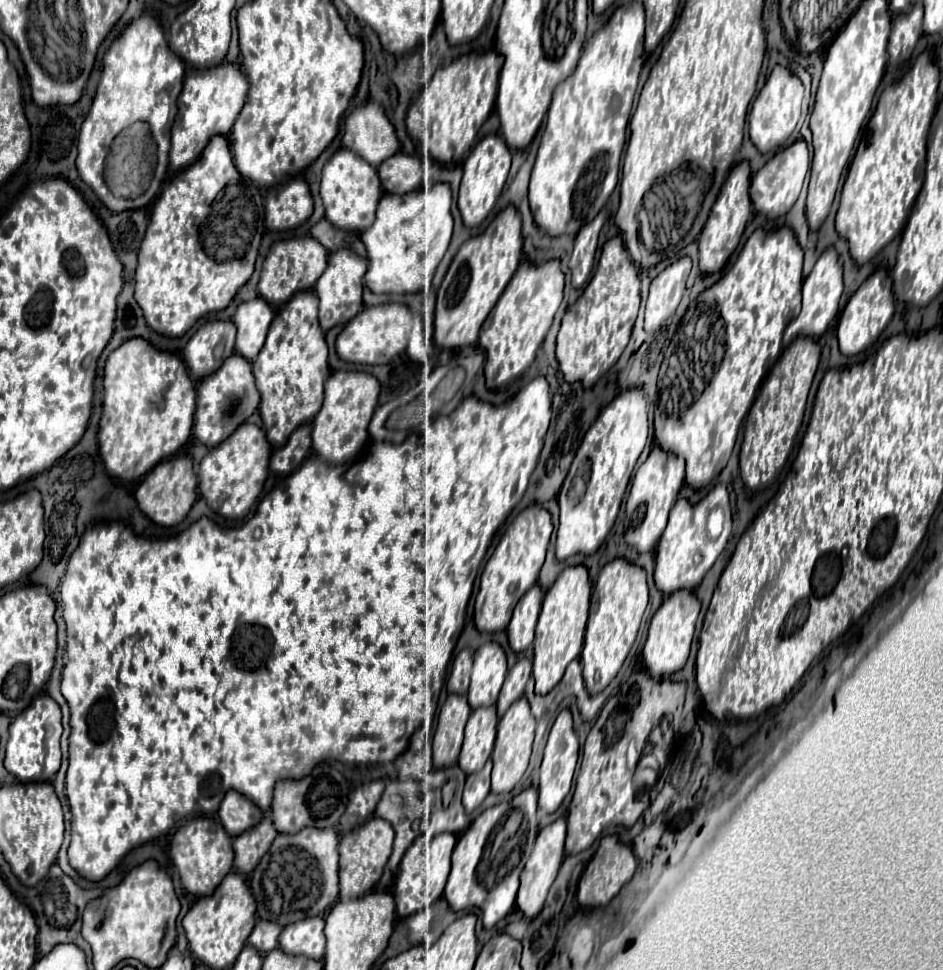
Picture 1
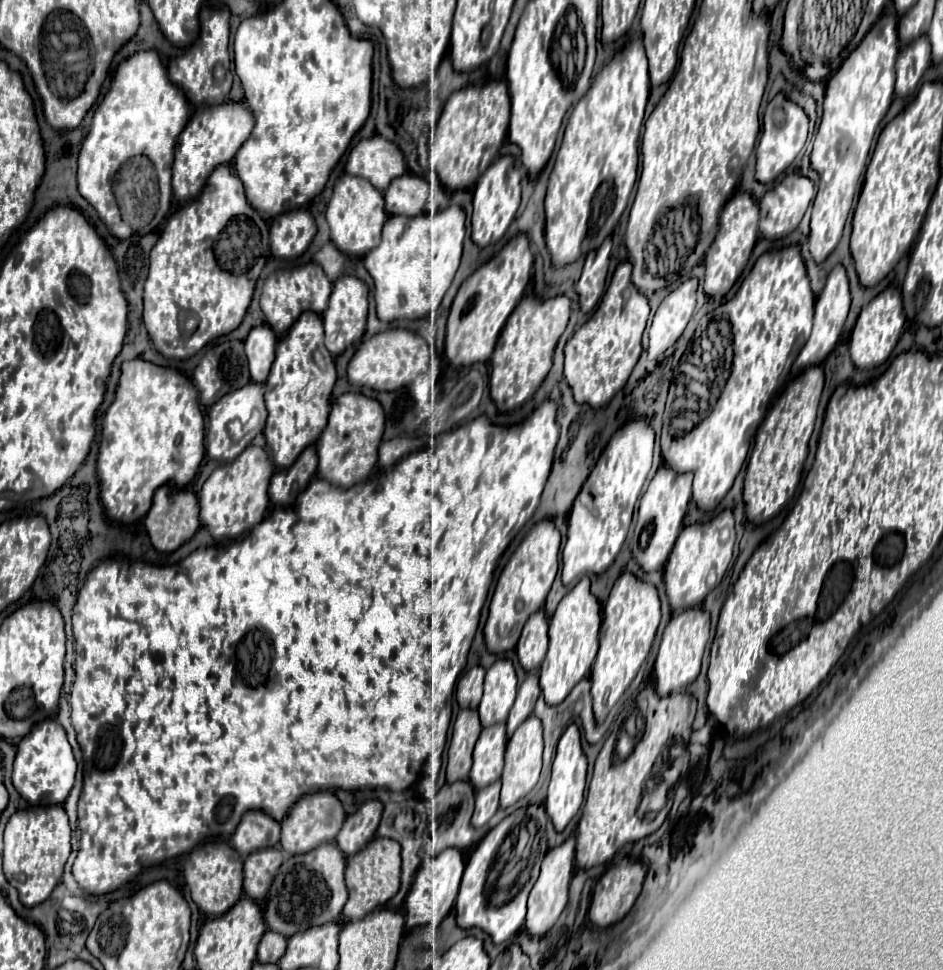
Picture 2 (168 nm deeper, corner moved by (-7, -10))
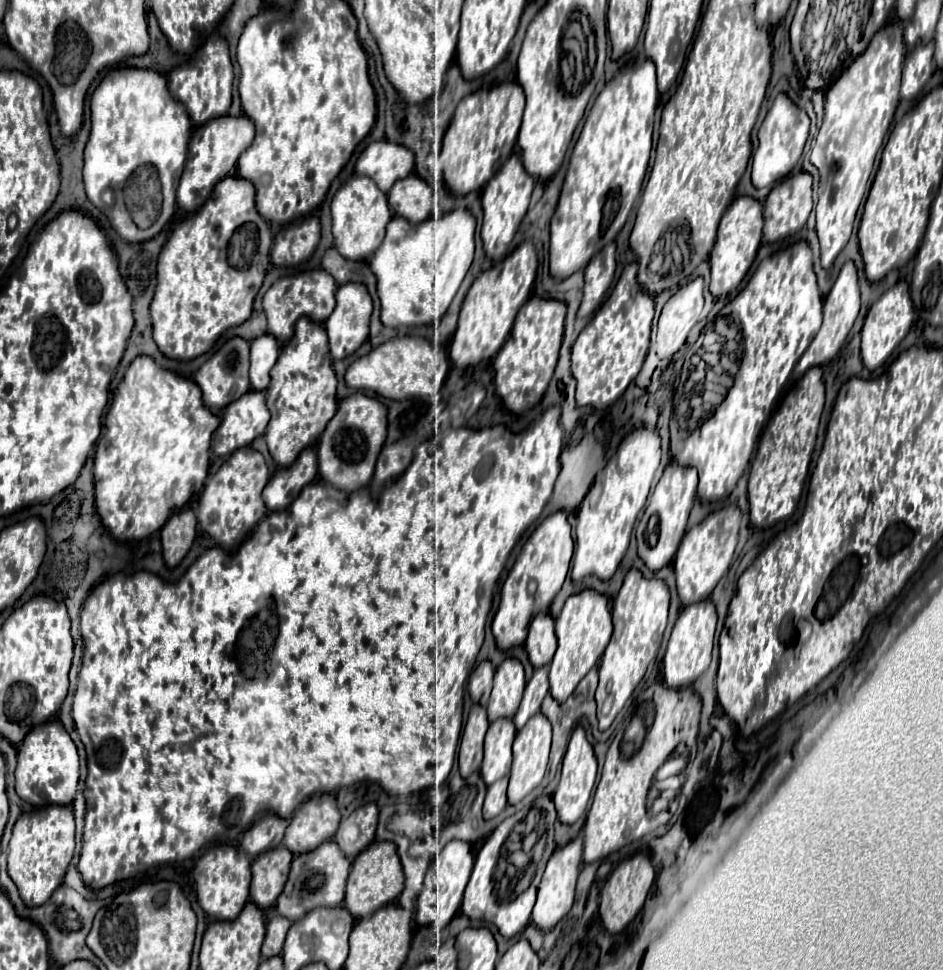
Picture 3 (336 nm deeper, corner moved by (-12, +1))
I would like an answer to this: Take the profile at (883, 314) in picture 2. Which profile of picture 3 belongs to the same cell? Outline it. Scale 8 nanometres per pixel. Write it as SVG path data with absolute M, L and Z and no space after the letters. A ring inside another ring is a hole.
M899 281L895 287L883 293L867 313L867 319L861 331L861 359L865 367L873 371L879 365L883 365L887 357L893 353L893 349L901 343L901 339L909 333L911 323L913 323L913 305L909 295L909 285L905 281Z

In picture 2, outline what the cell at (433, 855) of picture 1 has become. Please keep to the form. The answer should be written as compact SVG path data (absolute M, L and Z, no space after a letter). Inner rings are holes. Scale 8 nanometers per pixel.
M446 848L434 858L424 858L416 872L414 884L406 896L406 926L408 928L416 928L416 926L436 928L454 906L462 872L464 872L464 858L458 848Z

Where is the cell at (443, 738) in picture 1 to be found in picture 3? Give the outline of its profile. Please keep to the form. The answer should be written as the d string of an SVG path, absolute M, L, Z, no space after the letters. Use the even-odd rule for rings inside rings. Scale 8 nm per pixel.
M473 705L469 711L469 719L463 729L461 747L459 747L459 771L461 777L469 777L479 771L483 759L483 737L487 733L489 721L487 711L481 705Z

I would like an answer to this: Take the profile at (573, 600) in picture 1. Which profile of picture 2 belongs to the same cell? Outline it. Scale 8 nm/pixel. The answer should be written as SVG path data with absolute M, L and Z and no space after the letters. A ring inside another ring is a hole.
M582 578L558 604L550 618L550 648L540 668L542 694L548 706L560 704L570 690L590 672L590 666L598 652L598 630L602 622L602 608L596 596L590 592L590 580Z

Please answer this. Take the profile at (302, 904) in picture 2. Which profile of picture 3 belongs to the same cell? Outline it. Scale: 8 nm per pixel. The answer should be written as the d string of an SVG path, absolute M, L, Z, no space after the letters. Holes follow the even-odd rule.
M327 841L311 853L297 855L291 863L291 873L289 873L287 885L277 899L277 905L275 905L277 913L287 917L289 921L299 921L299 917L305 917L311 909L315 909L319 905L341 905L341 901L345 897L349 869L351 869L351 863L335 841Z

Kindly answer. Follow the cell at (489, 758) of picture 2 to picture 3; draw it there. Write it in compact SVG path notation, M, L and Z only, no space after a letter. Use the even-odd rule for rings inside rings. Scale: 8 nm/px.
M497 719L489 725L485 737L485 759L481 765L481 777L487 785L509 775L511 769L511 745L515 739L515 725L511 719Z

